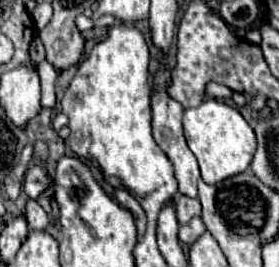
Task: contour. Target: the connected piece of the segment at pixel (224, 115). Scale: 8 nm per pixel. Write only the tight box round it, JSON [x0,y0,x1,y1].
[184,98,256,184]

